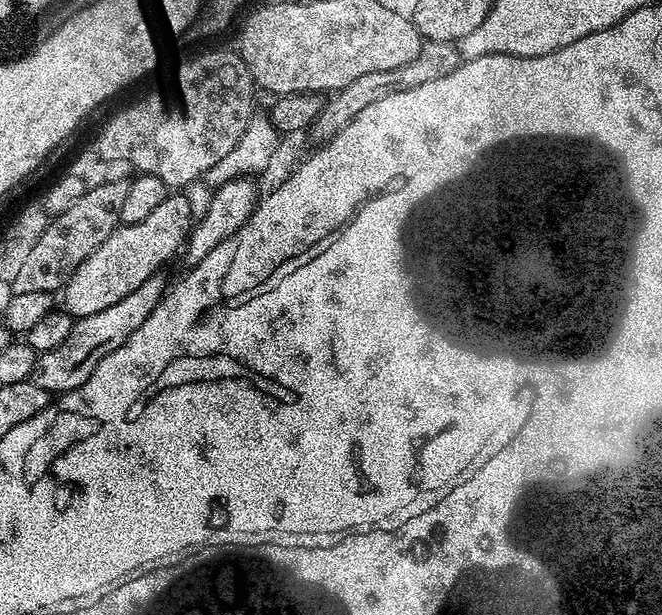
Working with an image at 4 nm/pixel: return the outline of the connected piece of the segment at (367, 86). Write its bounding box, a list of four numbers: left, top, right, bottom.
[310,40,461,142]

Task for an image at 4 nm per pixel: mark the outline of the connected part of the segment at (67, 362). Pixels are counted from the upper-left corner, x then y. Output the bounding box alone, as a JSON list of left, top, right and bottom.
[32,274,166,394]

